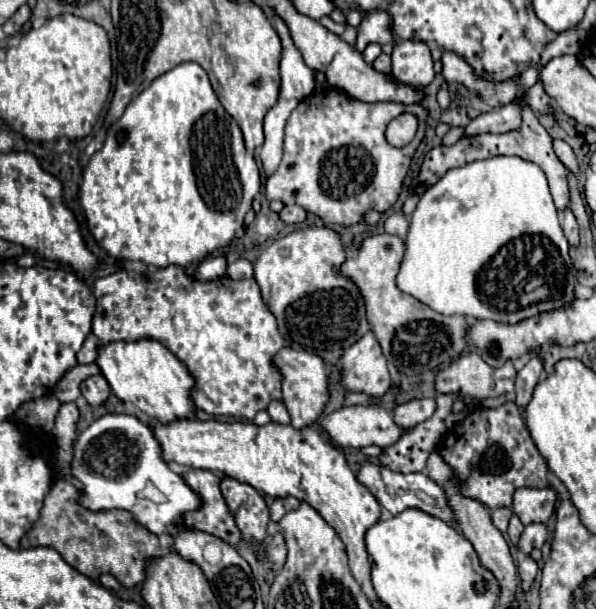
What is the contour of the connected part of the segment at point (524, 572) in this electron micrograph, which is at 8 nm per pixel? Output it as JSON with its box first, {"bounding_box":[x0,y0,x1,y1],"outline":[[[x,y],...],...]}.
{"bounding_box":[519,555,539,593],"outline":[[[529,555],[525,559],[521,559],[521,563],[519,563],[519,581],[521,581],[521,591],[523,593],[533,585],[537,569],[539,569],[537,563]]]}

